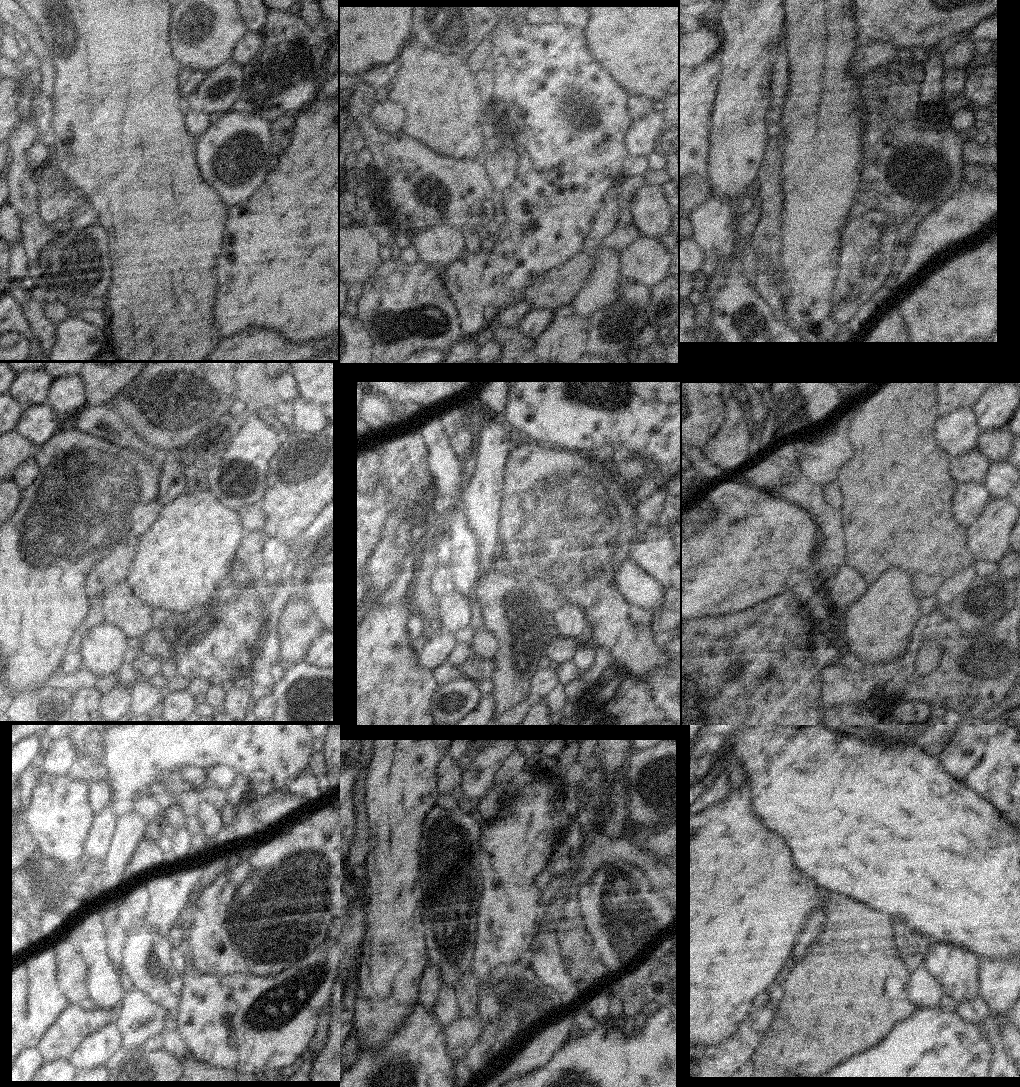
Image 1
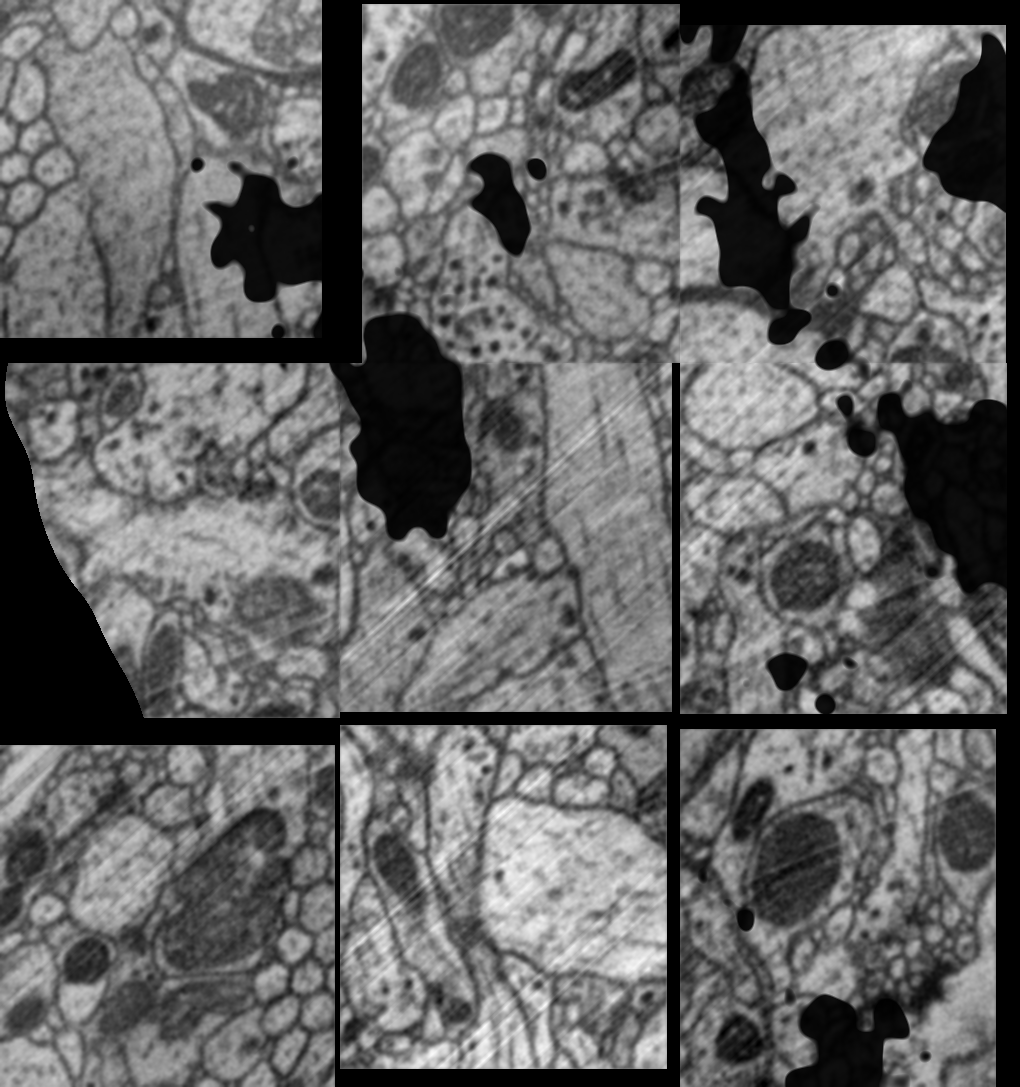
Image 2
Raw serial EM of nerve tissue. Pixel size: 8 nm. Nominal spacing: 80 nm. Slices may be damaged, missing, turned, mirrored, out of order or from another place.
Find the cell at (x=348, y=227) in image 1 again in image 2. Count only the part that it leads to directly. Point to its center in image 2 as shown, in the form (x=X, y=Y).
(x=659, y=125)

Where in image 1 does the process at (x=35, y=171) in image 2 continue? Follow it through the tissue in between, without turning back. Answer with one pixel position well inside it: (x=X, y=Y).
(x=959, y=434)

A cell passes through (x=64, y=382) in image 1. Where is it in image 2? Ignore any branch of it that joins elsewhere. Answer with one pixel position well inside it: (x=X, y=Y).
(x=270, y=982)

